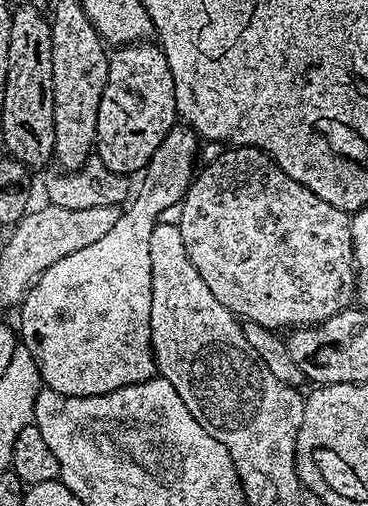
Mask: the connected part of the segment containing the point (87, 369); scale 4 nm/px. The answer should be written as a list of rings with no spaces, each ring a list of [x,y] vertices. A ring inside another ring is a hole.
[[[126,224],[109,229],[101,240],[80,248],[65,260],[57,260],[32,284],[17,307],[19,326],[17,338],[22,349],[28,350],[39,369],[42,385],[48,390],[84,398],[113,392],[133,384],[146,382],[153,374],[153,358],[149,353],[149,300],[151,277],[146,262],[131,264],[123,258],[131,230]]]

